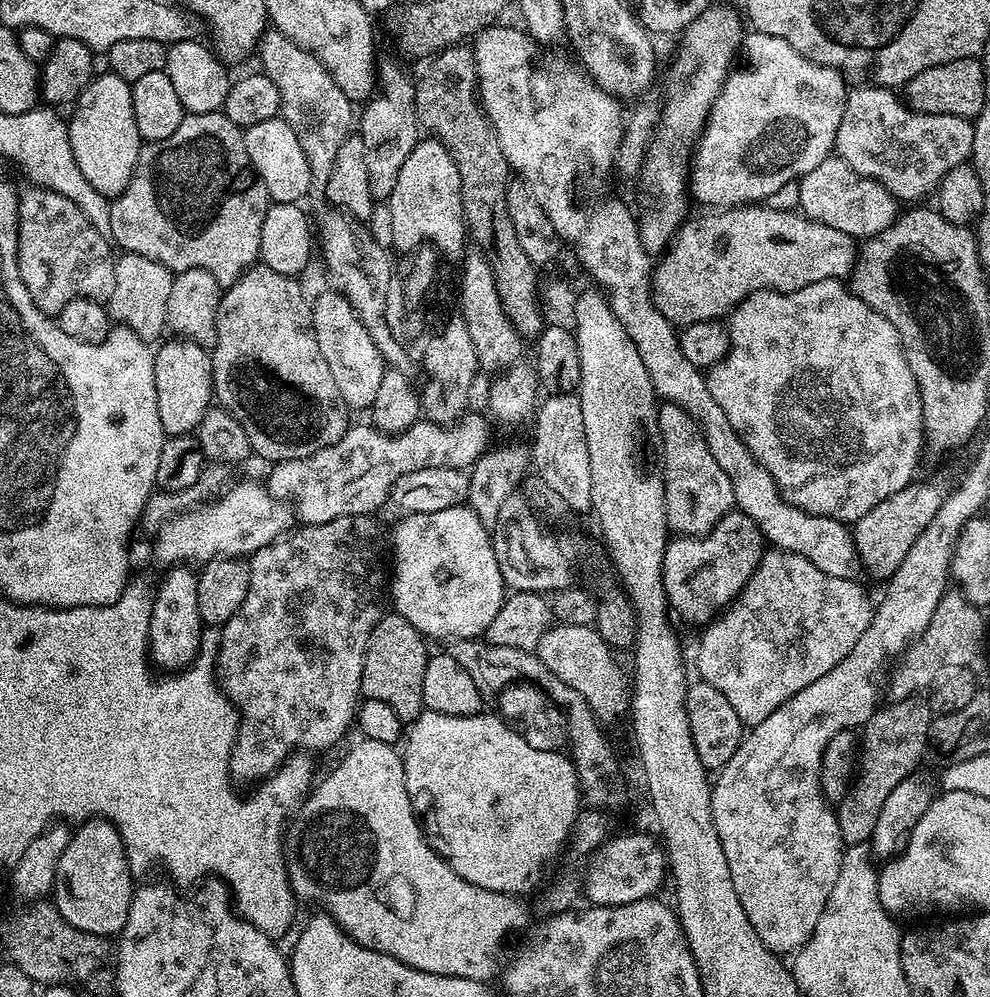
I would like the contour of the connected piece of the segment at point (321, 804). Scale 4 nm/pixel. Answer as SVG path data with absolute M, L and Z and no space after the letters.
M365 738L358 739L356 745L325 774L315 781L314 787L304 803L300 805L286 832L286 859L288 862L288 881L292 884L292 893L297 901L309 900L312 904L321 904L327 915L336 919L339 926L351 940L357 940L362 946L370 950L378 950L387 956L398 958L411 968L417 968L430 974L442 974L454 978L470 978L471 980L491 981L491 976L501 967L500 943L504 936L523 929L529 923L528 912L524 909L523 899L506 892L491 892L482 886L474 886L466 882L466 878L459 876L444 860L444 857L432 847L421 821L418 819L406 790L404 777L404 762L401 753L393 745L386 742L372 741Z

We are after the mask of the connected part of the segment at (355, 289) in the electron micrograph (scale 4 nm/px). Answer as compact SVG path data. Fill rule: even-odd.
M327 207L314 216L314 224L318 229L318 248L324 251L324 264L329 274L340 283L337 284L339 291L343 292L356 311L362 326L366 326L370 338L374 338L374 346L383 354L385 365L404 366L410 360L408 353L393 325L391 328L384 317L384 311L388 308L388 291L392 288L392 260L355 216L349 216L343 208Z

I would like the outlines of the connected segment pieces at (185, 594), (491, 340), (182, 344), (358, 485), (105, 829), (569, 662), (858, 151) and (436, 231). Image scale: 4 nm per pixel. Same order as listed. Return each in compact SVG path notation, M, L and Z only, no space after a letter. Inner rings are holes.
M188 566L167 569L160 589L155 589L148 631L148 659L160 670L179 670L188 667L196 658L202 639L202 625L198 614L197 573Z
M479 250L469 251L463 257L462 263L464 269L460 272L458 309L465 318L479 367L484 372L486 370L492 372L491 374L499 374L521 359L520 351L526 347L526 344L518 334L518 330L514 330L510 318L506 318L506 310L502 310L502 298L498 298L494 274L484 253Z
M168 339L154 352L154 386L158 390L158 418L168 436L186 436L195 433L214 400L212 357L209 349L198 346L193 340Z
M472 410L451 426L421 418L405 432L395 434L379 432L367 423L353 423L334 446L326 446L306 458L279 461L266 479L268 493L275 500L291 505L301 525L325 524L343 516L376 514L384 500L386 504L391 497L394 482L398 482L402 474L410 474L410 470L471 469L490 448L490 420L484 416Z
M93 818L83 821L77 828L80 829L71 833L62 862L58 862L54 903L70 926L86 934L112 938L124 928L134 891L128 851L109 820Z
M553 623L546 634L538 638L534 651L537 658L546 665L546 670L562 678L566 686L574 686L574 690L586 698L590 710L601 725L609 726L623 716L625 719L630 708L630 680L625 669L623 672L619 662L612 657L615 656L613 649L608 647L595 627Z
M868 86L853 87L848 93L848 102L844 105L844 113L842 114L842 122L838 126L838 134L836 135L835 155L845 160L859 176L865 176L871 180L877 180L882 186L886 186L886 190L890 190L890 194L896 197L897 201L912 200L908 202L920 202L924 195L935 193L939 188L942 178L950 170L954 170L954 166L965 163L971 157L972 147L974 146L974 130L972 129L973 121L966 116L951 116L950 114L926 114L925 112L915 112L913 108L909 108L907 103L893 89L883 86L871 86L872 88L864 88Z
M421 138L417 140L414 150L410 150L410 158L398 173L398 183L386 201L388 207L388 232L392 235L392 244L403 254L431 245L441 257L463 257L466 252L466 225L464 222L464 207L462 206L462 178L458 178L458 166L454 158L450 158L450 150L442 146L442 142L435 138Z

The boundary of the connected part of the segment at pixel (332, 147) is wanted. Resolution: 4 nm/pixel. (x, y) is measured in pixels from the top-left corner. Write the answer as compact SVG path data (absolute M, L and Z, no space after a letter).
M275 30L265 31L260 40L259 56L264 63L264 75L274 82L274 86L278 86L280 116L288 123L290 130L298 134L298 142L302 142L302 154L306 154L306 162L310 162L313 189L327 189L338 148L354 128L353 101L338 90L338 82L330 78L326 66L322 66L314 54L298 46L286 34Z

